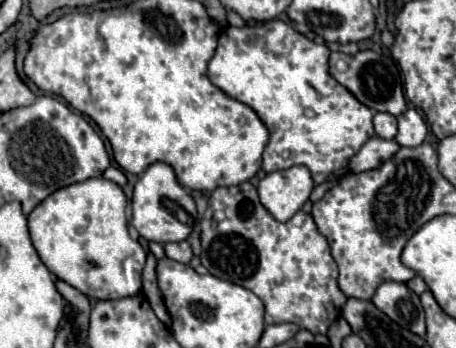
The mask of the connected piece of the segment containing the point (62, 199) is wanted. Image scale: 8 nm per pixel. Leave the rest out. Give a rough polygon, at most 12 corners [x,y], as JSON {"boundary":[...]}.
{"boundary":[[90,178],[28,216],[52,274],[88,298],[142,292],[122,188]]}

